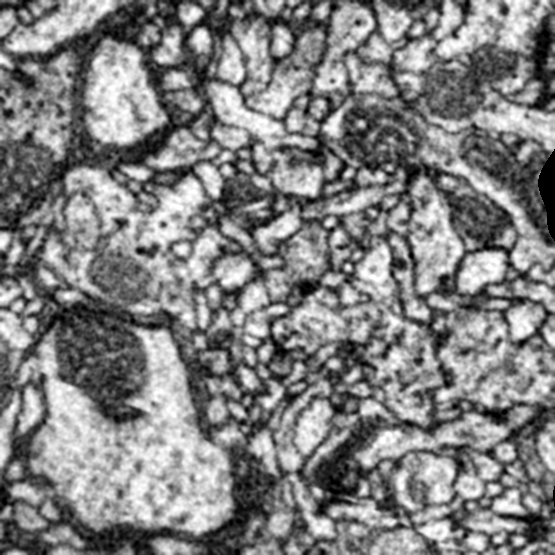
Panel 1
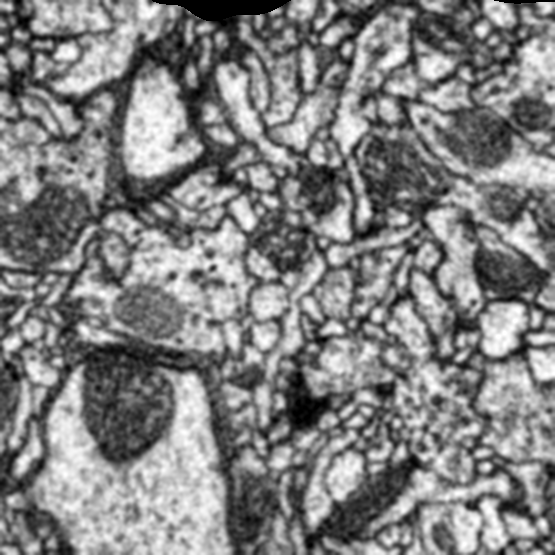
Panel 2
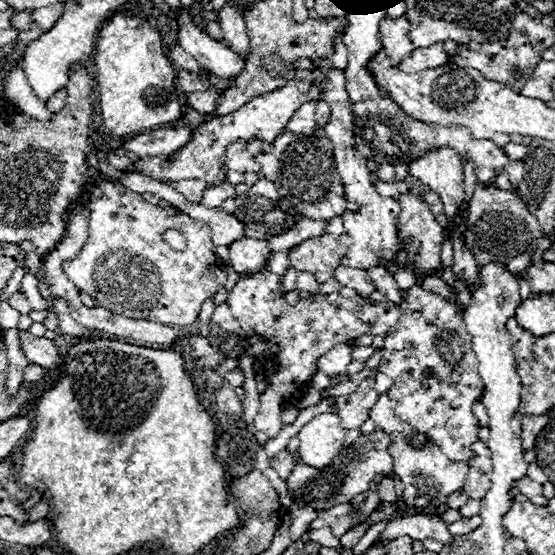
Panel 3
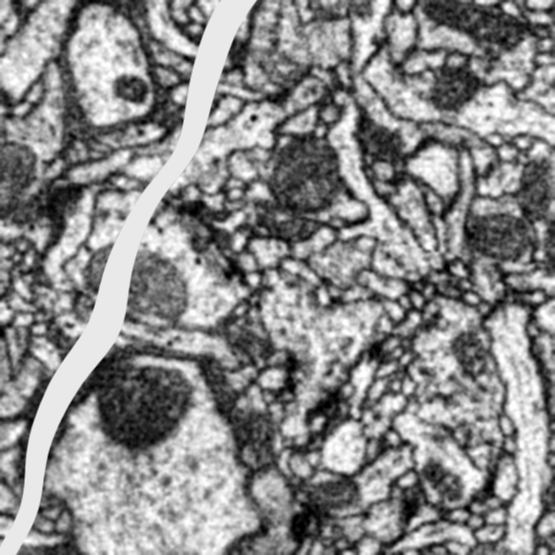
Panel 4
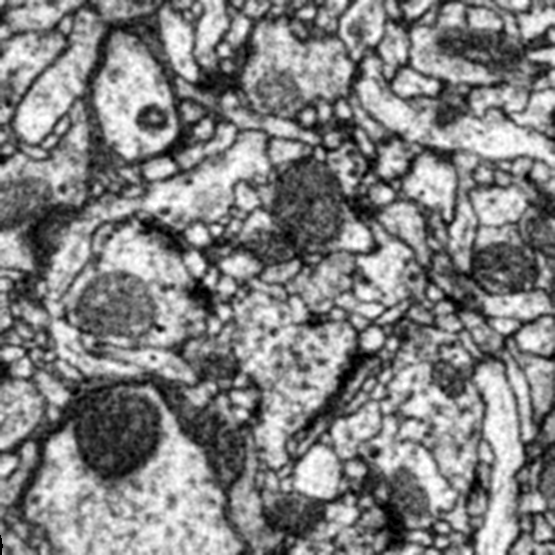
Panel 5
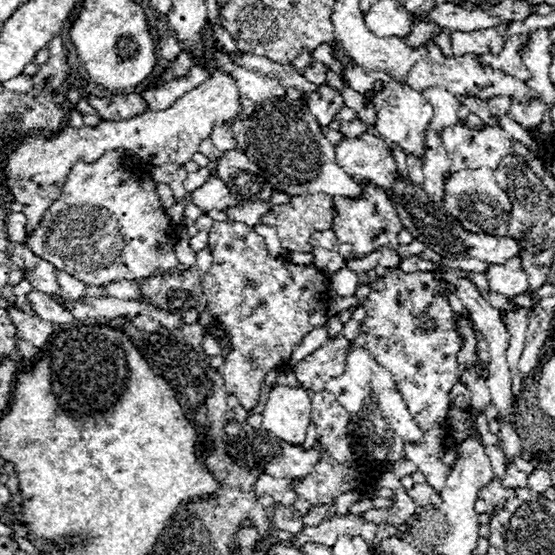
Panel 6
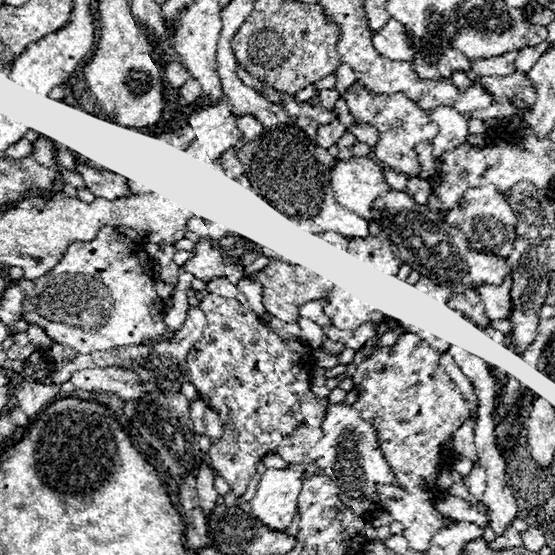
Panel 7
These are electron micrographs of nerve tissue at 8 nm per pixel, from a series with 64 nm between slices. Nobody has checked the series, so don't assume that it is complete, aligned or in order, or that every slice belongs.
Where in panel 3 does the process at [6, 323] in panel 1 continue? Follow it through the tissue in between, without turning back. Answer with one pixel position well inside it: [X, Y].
[43, 351]

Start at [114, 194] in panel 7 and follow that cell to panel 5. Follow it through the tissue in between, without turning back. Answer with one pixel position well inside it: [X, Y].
[154, 169]

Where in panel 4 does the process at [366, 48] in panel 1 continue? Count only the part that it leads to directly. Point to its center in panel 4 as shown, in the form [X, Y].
[401, 28]

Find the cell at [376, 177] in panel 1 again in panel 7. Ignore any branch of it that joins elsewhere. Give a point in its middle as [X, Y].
[358, 150]

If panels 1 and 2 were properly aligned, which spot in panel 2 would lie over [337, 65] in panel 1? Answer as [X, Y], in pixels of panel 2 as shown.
[360, 98]

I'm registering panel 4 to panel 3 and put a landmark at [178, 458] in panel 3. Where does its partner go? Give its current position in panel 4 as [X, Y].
[200, 463]

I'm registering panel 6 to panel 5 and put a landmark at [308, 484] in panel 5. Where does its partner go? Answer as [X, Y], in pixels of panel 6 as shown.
[277, 421]

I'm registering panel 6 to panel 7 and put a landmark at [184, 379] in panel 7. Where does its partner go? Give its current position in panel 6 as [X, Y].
[196, 307]

